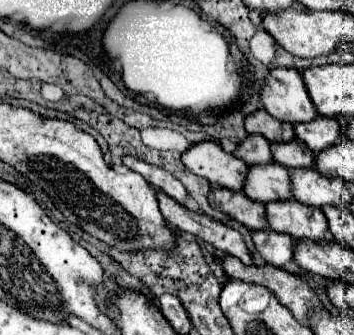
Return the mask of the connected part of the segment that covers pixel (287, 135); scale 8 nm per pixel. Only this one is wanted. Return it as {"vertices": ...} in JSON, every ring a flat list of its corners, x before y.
{"vertices":[[261,109,255,115,249,115,245,119,247,133,263,135,271,143,289,143,295,139,295,129,289,123,279,123,275,117,267,115,265,109]]}

